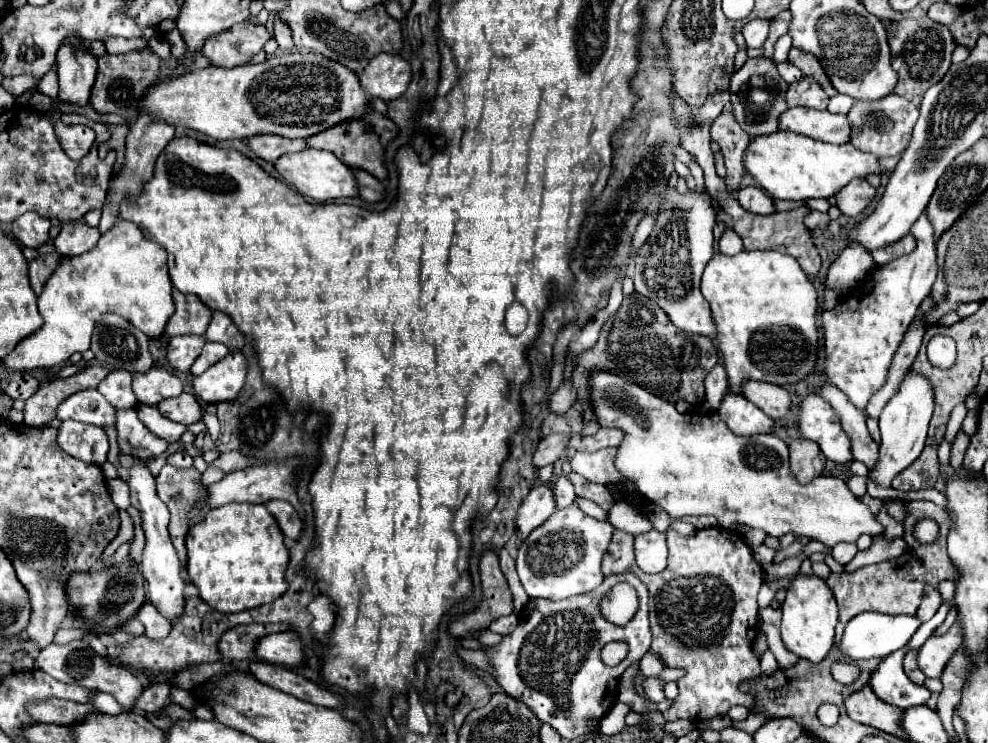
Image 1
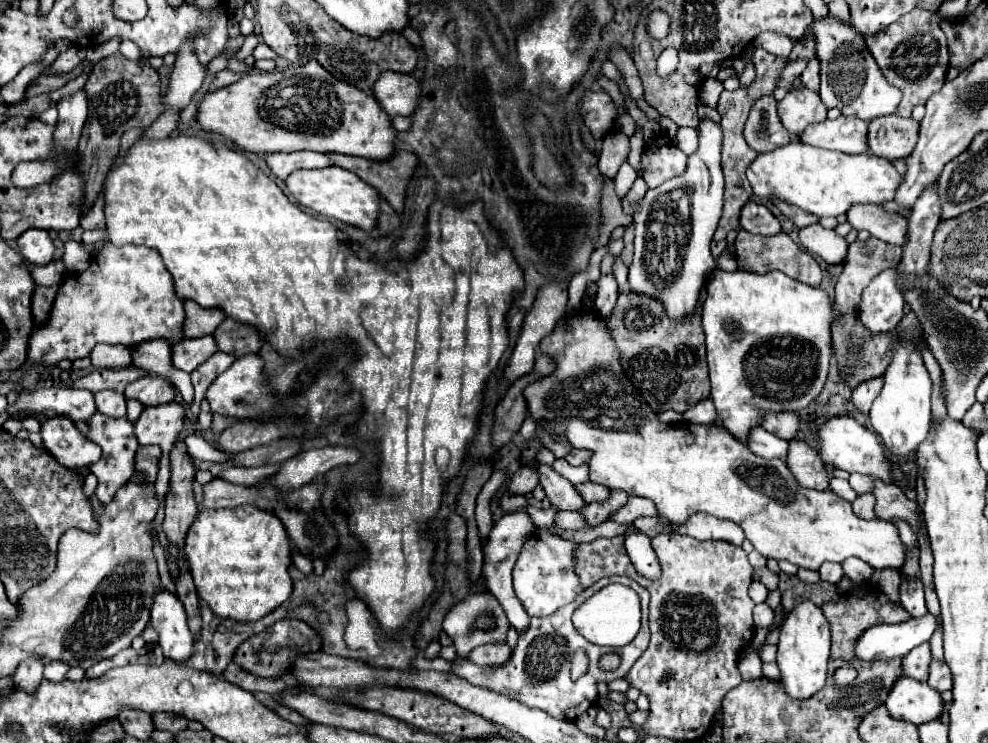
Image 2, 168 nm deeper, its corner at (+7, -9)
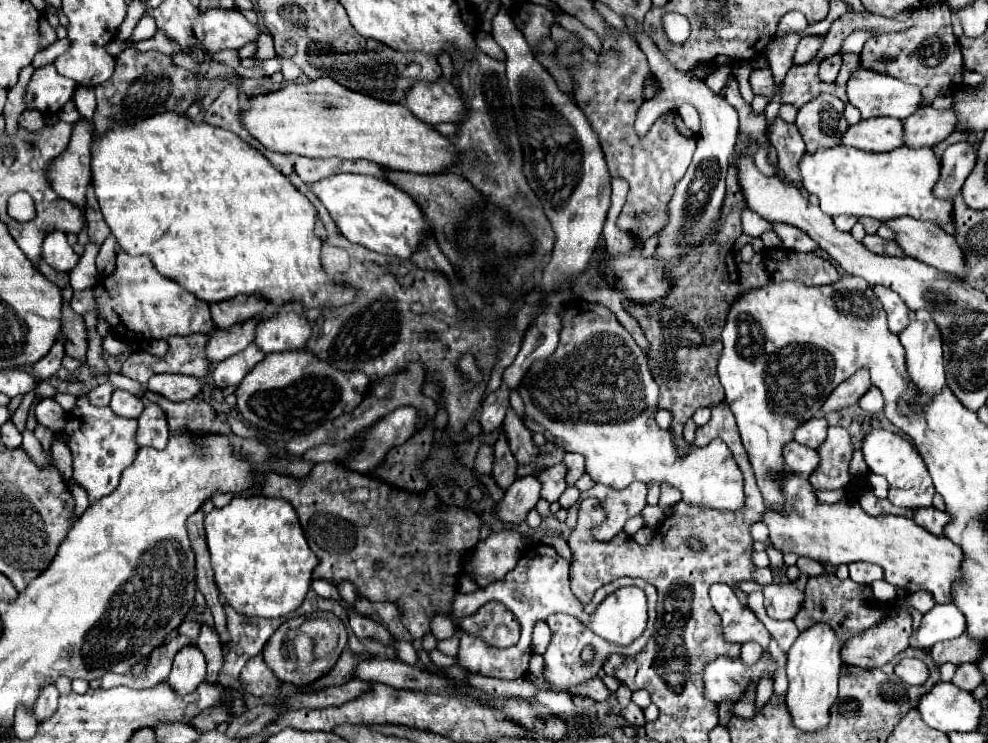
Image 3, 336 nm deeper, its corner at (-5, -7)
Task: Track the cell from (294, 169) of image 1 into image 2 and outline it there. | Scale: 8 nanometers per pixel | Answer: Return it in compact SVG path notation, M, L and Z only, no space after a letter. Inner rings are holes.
M326 166L320 170L294 170L286 180L286 186L290 194L296 198L298 204L314 210L316 214L322 214L326 218L338 218L346 224L372 230L378 218L378 192L362 182L354 172L338 168L338 166Z

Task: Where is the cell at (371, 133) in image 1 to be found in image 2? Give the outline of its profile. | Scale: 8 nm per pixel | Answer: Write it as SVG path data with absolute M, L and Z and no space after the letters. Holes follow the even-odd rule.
M396 148L392 158L388 160L370 160L346 154L328 154L328 158L332 160L334 166L358 174L368 186L376 188L380 196L384 196L396 212L402 212L406 186L418 164L416 154Z

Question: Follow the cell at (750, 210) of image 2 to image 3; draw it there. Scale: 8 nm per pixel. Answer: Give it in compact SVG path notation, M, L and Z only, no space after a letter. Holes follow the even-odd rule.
M774 224L774 232L782 238L786 250L804 252L804 254L810 254L810 252L818 252L818 250L820 250L820 246L814 244L814 240L812 240L806 232L798 230L798 228L794 228L794 226Z

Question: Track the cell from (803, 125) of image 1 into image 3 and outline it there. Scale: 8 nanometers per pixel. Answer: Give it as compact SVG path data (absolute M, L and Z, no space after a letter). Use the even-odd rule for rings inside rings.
M896 118L862 120L848 128L842 142L868 152L890 152L904 146L904 126Z

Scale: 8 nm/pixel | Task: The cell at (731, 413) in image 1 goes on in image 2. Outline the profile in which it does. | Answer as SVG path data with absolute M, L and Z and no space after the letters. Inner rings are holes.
M754 426L746 438L748 448L762 458L786 458L786 450L788 450L788 442L762 430L760 426Z

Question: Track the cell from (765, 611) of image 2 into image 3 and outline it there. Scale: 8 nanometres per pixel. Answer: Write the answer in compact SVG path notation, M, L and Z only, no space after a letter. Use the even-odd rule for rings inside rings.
M794 582L770 584L764 588L764 596L766 612L774 620L792 620L804 604L804 592L800 592Z

